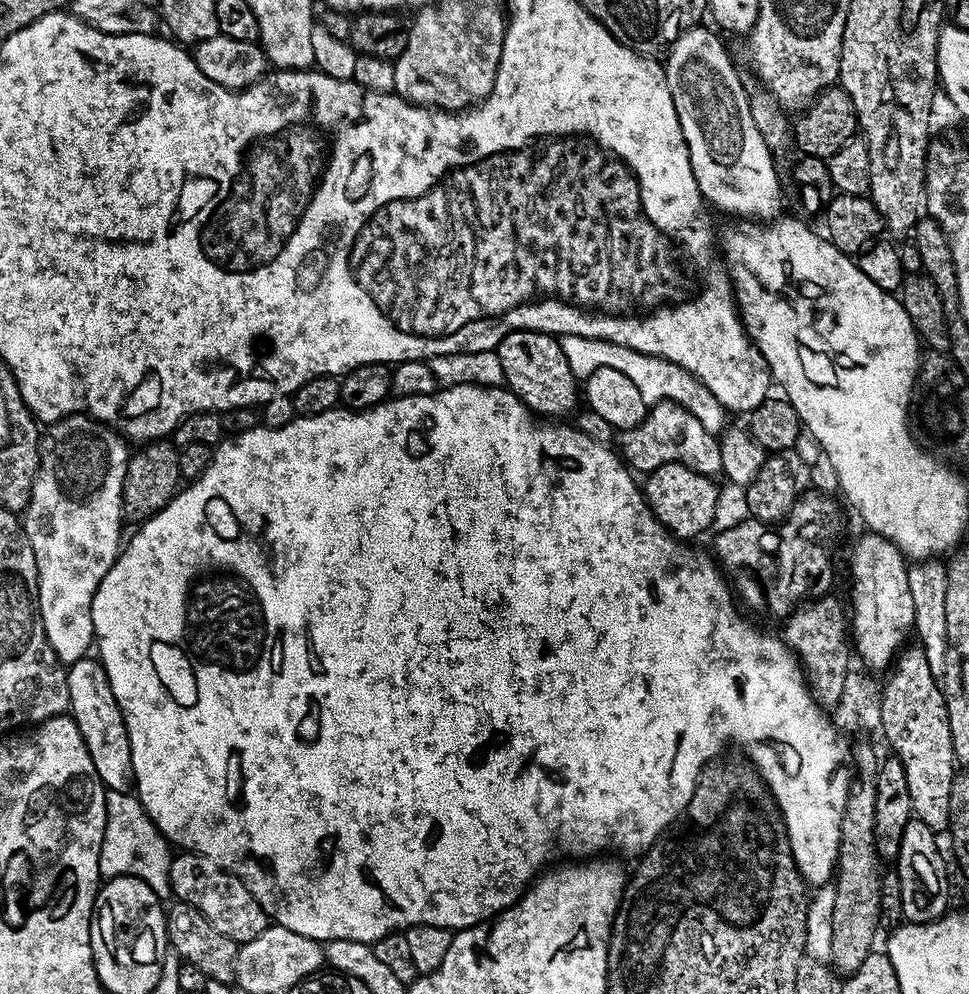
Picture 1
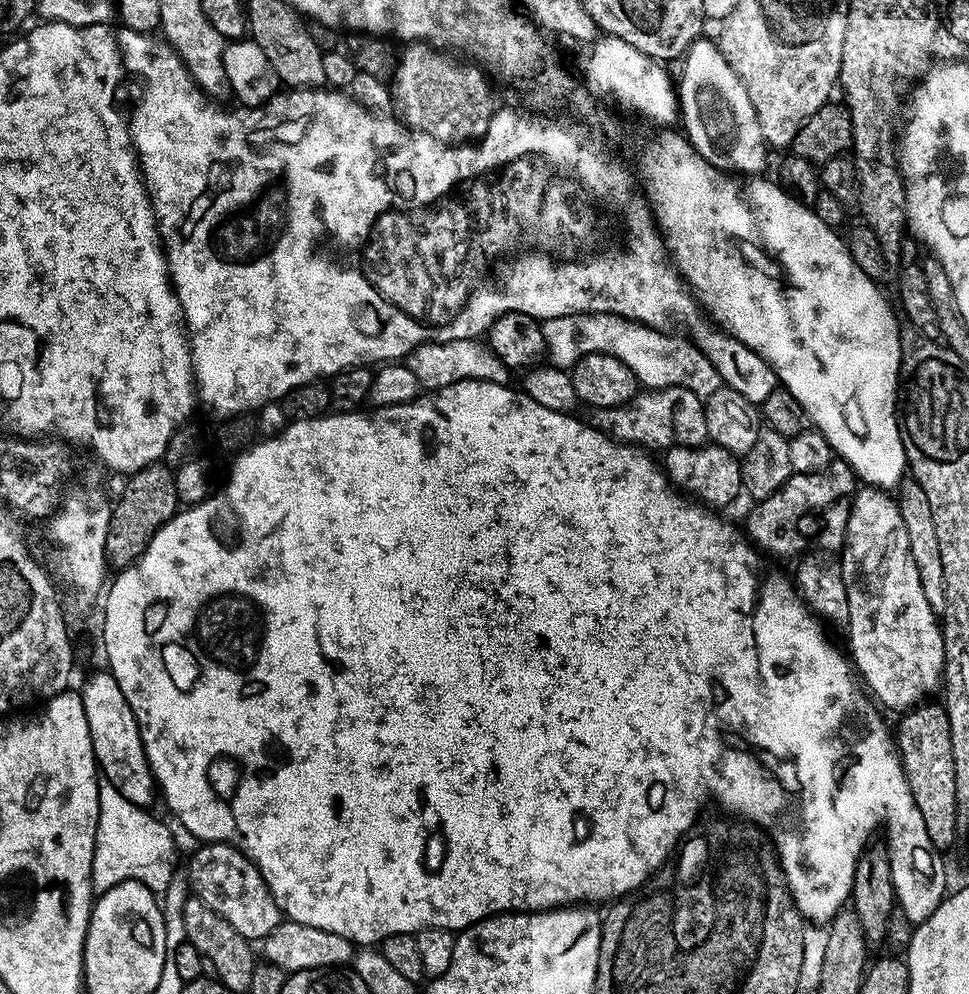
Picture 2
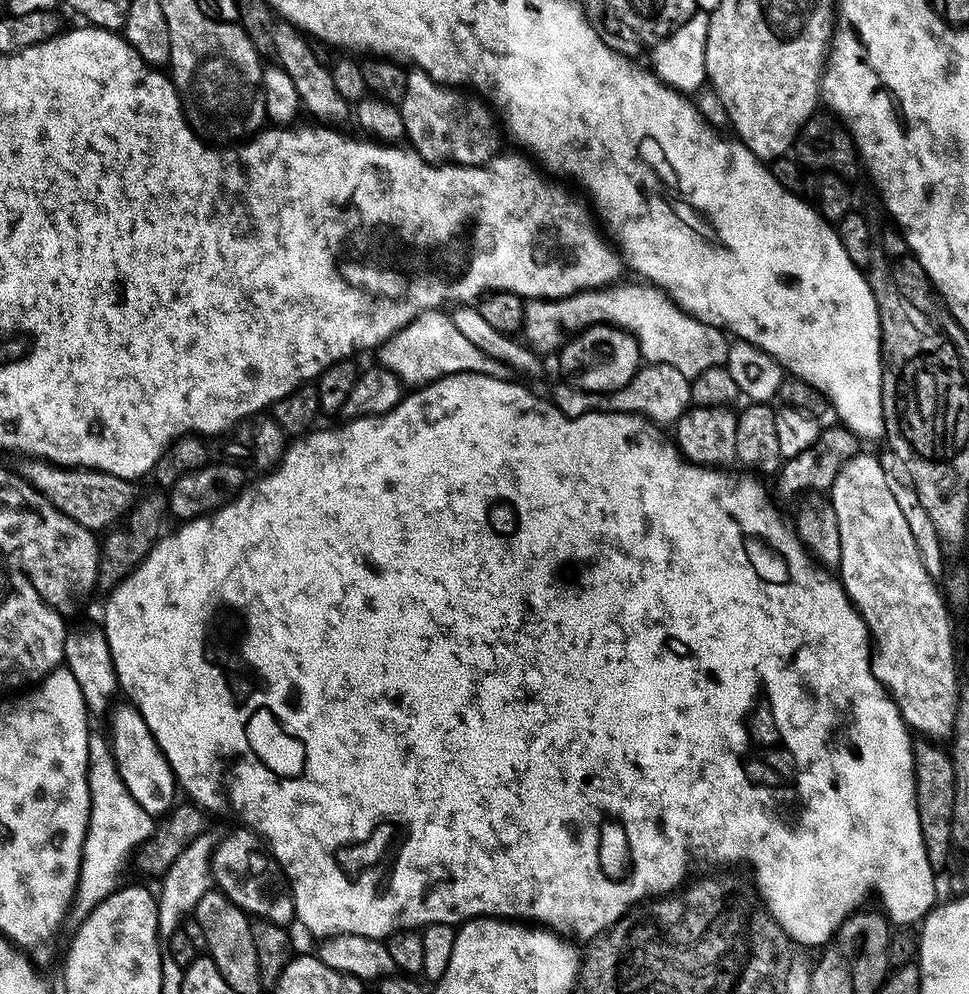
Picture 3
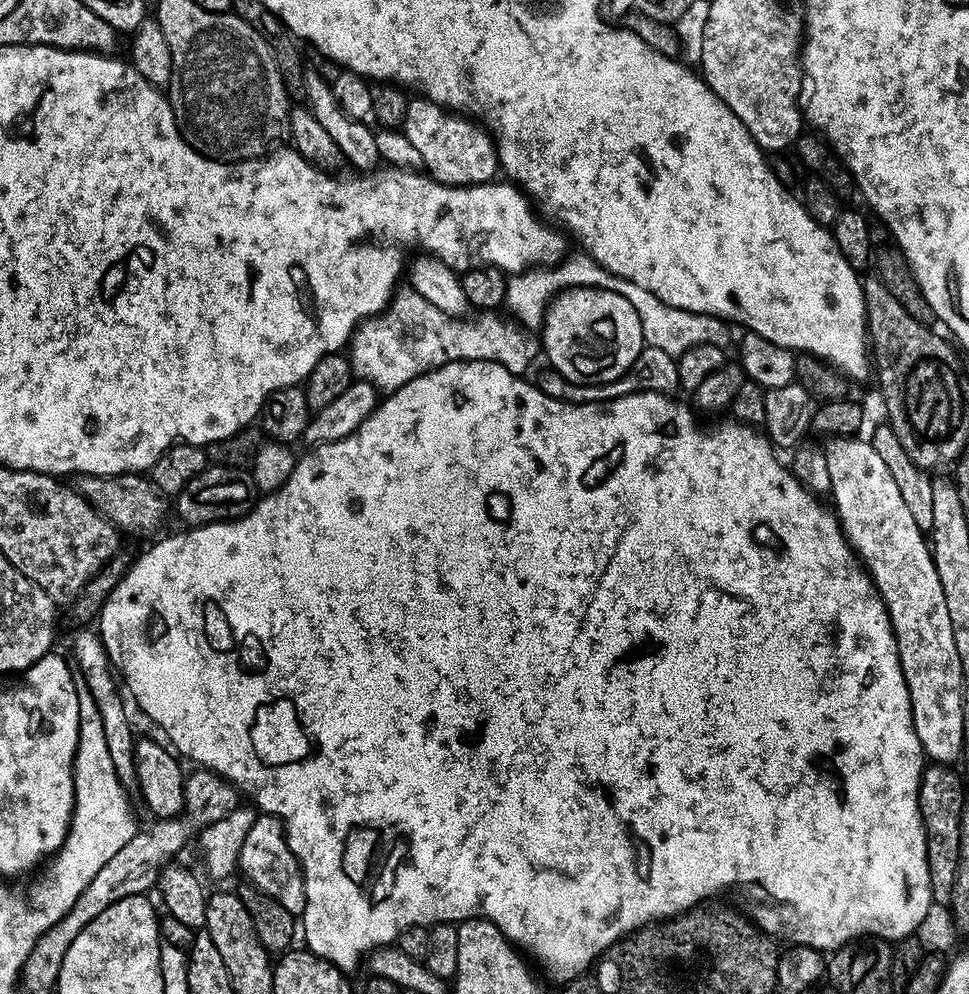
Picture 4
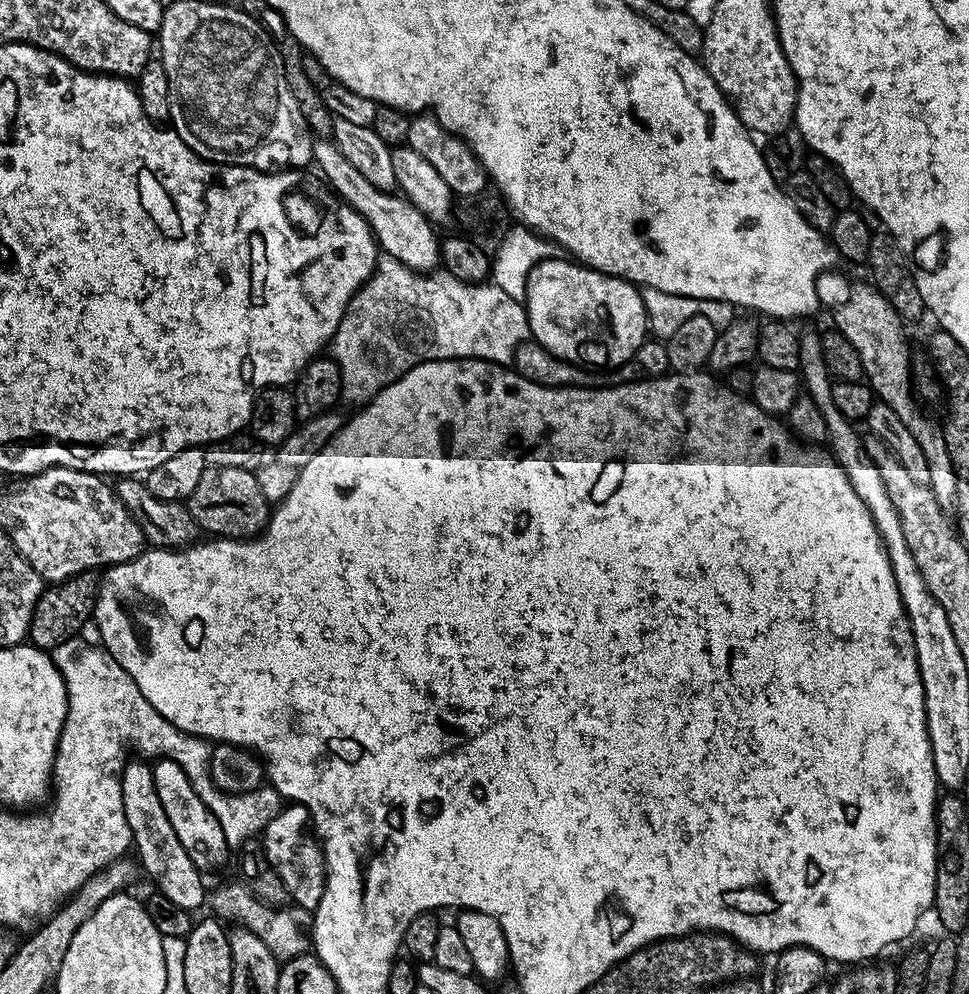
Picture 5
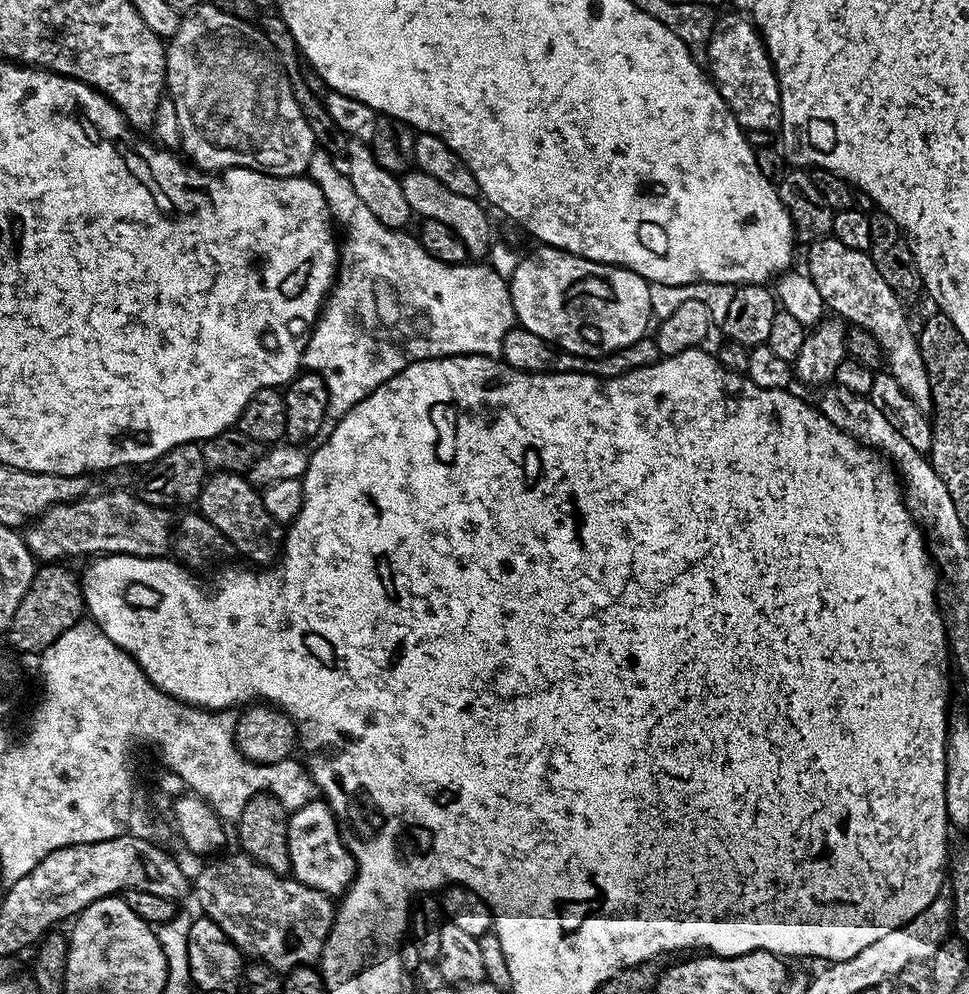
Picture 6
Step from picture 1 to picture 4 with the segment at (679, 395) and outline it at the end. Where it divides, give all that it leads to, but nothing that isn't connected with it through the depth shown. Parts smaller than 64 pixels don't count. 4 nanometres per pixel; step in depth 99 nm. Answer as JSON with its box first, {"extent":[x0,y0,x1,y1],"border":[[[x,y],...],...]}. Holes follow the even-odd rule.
{"extent":[504,254,733,358],"border":[[[587,254],[579,255],[569,255],[555,266],[533,266],[527,272],[509,275],[504,304],[512,311],[509,312],[511,319],[529,330],[536,330],[543,325],[544,314],[548,311],[548,305],[551,304],[553,296],[570,288],[605,288],[622,294],[628,299],[630,306],[638,310],[638,318],[642,322],[642,334],[647,346],[666,348],[670,355],[677,358],[686,350],[693,348],[695,344],[713,344],[723,349],[729,347],[733,329],[725,321],[719,320],[716,316],[694,314],[681,308],[667,309],[668,321],[660,320],[662,305],[658,298],[654,298],[654,294],[650,294],[650,290],[642,290],[642,286],[634,286],[634,282],[610,274]]]}

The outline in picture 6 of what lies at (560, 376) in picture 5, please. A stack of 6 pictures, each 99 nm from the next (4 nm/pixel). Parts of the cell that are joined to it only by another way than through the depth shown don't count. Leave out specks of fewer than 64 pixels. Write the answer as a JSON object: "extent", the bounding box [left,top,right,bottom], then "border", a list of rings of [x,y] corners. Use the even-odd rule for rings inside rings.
{"extent":[500,326,661,378],"border":[[[513,326],[506,334],[506,338],[502,338],[500,356],[504,363],[523,372],[592,372],[601,378],[621,376],[622,373],[629,372],[632,368],[650,366],[655,360],[661,359],[656,341],[652,338],[634,342],[622,350],[610,353],[608,356],[593,358],[559,351],[548,341],[538,338],[538,334],[530,334],[530,330],[519,326]]]}

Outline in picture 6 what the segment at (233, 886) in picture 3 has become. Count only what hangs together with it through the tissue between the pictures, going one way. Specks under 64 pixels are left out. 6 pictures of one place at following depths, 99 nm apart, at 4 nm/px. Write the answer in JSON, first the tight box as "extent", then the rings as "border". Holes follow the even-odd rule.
{"extent":[288,799,356,897],"border":[[[314,799],[289,815],[288,854],[295,880],[324,892],[328,897],[343,897],[356,877],[356,863],[343,842],[342,829],[323,799]]]}

